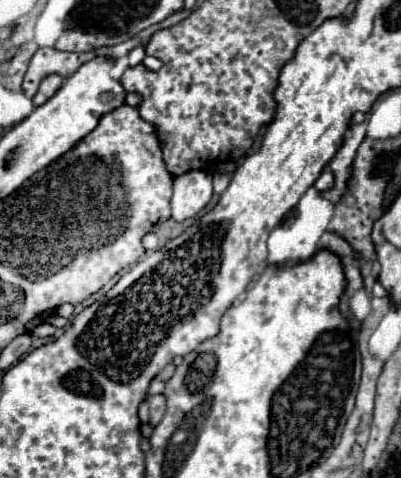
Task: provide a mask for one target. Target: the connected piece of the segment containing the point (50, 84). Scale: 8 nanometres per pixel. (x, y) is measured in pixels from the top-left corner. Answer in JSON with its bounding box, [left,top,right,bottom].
[32,75,62,107]

